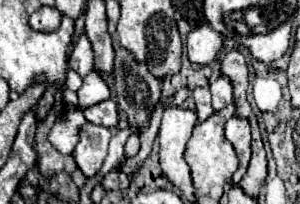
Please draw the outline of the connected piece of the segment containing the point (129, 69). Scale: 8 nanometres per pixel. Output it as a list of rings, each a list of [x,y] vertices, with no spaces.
[[[115,44],[113,82],[119,110],[125,112],[131,126],[139,130],[149,126],[149,116],[161,96],[161,82],[119,44]]]

